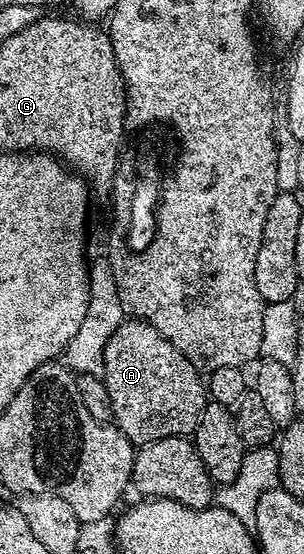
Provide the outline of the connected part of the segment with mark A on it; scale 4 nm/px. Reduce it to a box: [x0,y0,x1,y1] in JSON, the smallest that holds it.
[101,318,208,445]

